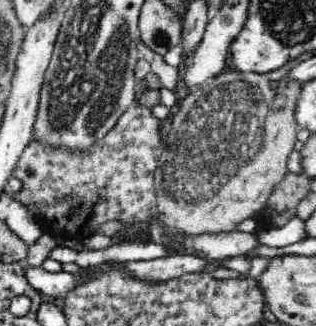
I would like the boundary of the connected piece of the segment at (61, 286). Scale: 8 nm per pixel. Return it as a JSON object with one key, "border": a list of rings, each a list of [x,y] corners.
{"border":[[[26,265],[26,279],[30,287],[40,291],[45,298],[56,301],[60,296],[66,296],[79,282],[79,274],[68,274],[65,271],[48,272],[42,267]]]}

